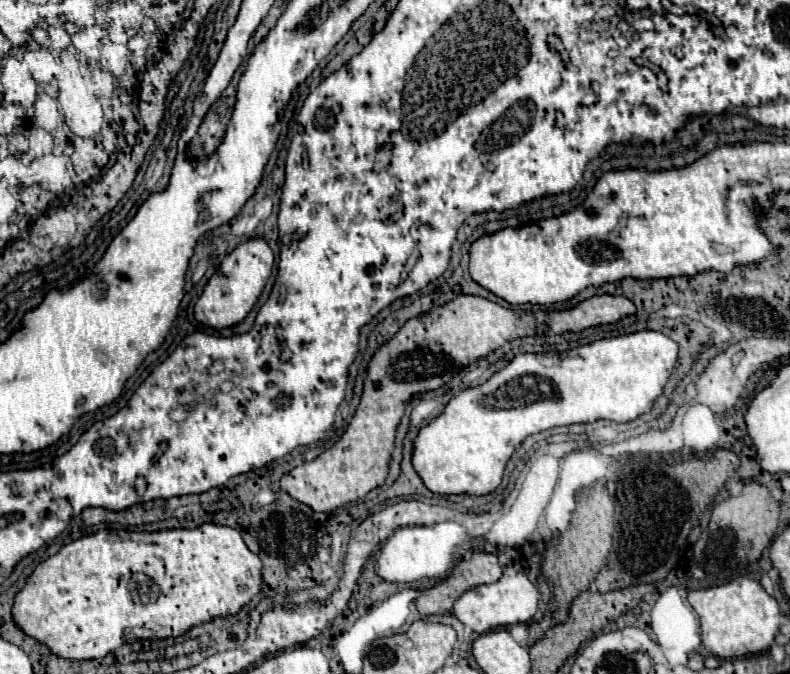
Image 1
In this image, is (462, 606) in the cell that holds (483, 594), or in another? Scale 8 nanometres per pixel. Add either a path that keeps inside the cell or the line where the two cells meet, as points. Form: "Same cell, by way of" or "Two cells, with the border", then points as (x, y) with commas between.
Same cell, by way of (480, 604)

